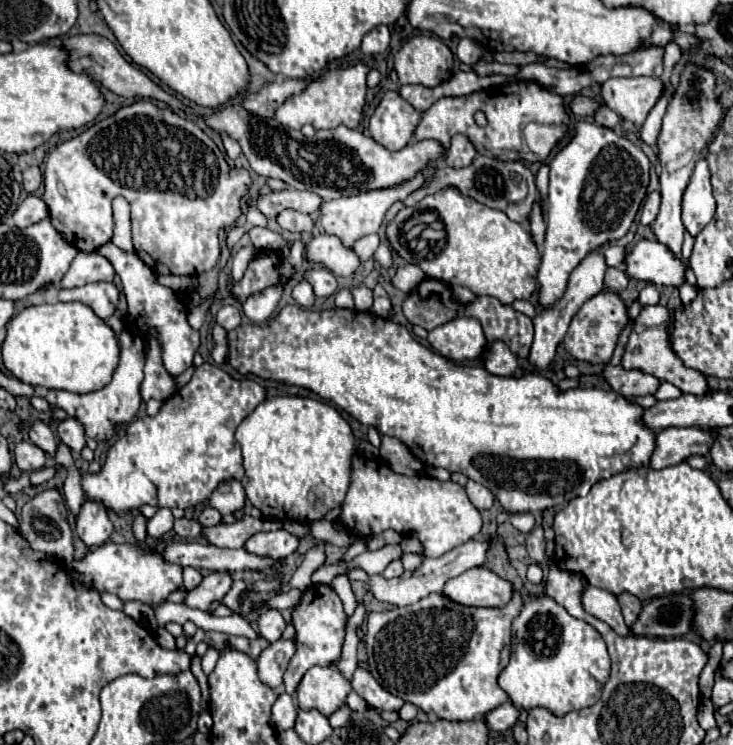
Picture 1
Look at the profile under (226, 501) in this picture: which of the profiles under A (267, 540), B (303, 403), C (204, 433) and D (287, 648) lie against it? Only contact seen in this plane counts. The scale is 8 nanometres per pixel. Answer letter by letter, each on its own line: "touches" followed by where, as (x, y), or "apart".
A: apart
B: touches (243, 488)
C: touches (219, 483)
D: apart

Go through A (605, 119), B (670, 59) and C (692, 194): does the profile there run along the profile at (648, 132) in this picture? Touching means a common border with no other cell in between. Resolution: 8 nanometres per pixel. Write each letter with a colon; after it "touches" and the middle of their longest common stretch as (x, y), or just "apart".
A: apart
B: apart
C: apart

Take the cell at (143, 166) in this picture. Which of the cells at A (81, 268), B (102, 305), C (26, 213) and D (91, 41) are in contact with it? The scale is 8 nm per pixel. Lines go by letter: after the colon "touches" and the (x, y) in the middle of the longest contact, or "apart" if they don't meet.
A: touches (87, 252)
B: apart
C: touches (45, 204)
D: touches (177, 111)

